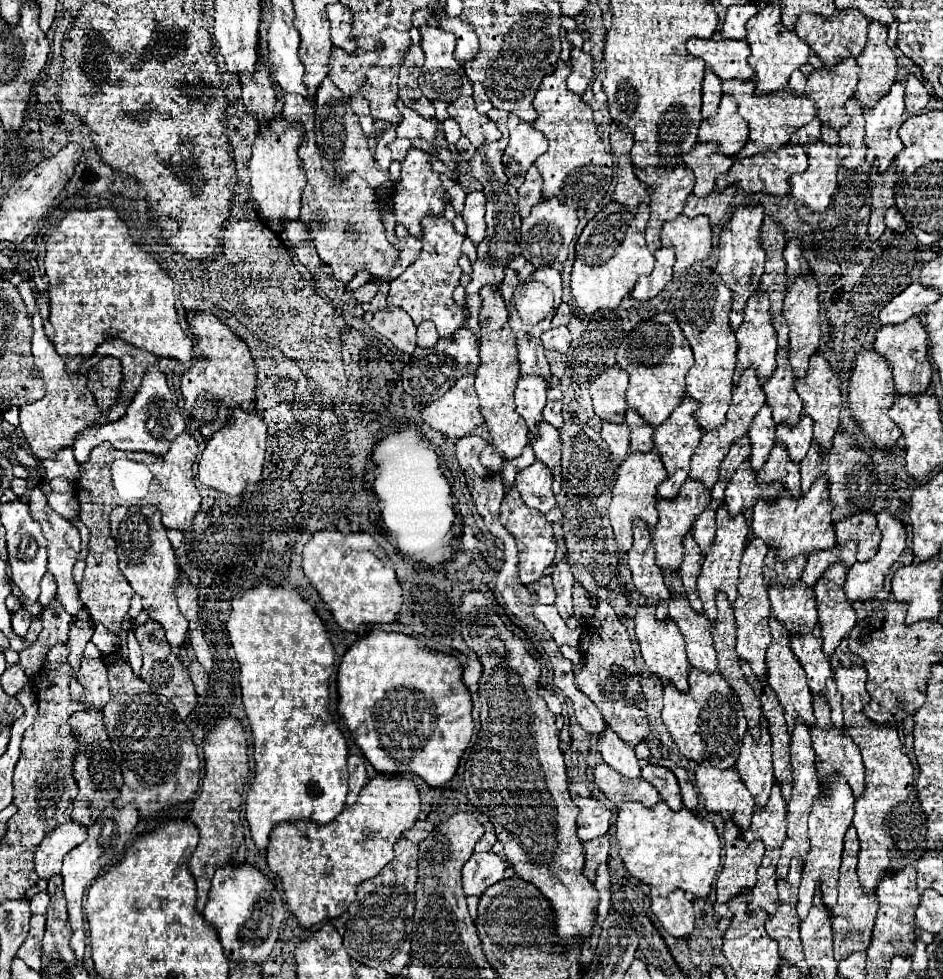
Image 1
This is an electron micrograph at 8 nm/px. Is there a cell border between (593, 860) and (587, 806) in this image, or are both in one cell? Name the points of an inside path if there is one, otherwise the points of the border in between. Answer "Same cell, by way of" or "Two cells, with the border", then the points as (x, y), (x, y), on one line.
Two cells, with the border (583, 842), (591, 841), (596, 837), (602, 837), (602, 835), (608, 834)

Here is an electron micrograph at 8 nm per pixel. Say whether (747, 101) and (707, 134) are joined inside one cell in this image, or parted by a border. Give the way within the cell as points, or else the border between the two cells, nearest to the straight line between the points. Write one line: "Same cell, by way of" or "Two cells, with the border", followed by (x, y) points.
Two cells, with the border (723, 93), (729, 93), (736, 98), (738, 111), (747, 121), (749, 127), (748, 142), (744, 145), (739, 155), (731, 158)

